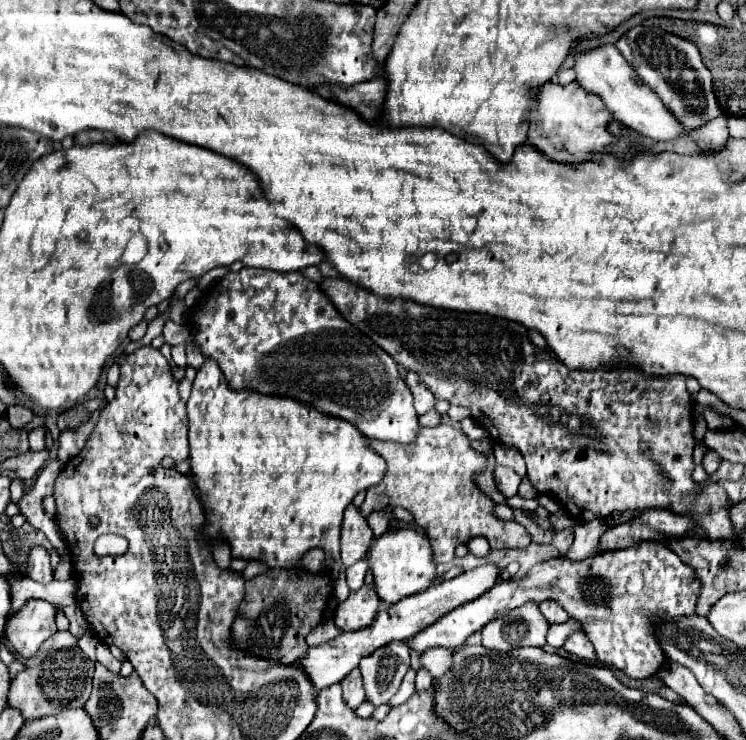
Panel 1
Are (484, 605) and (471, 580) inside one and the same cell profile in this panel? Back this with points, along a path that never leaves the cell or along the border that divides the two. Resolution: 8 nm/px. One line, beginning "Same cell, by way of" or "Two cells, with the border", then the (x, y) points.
Two cells, with the border (445, 616), (446, 613), (452, 612), (461, 604), (472, 602), (479, 598), (479, 596), (485, 595), (485, 592), (489, 592), (500, 580)

